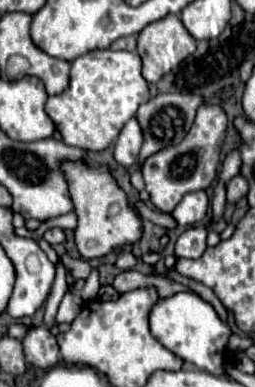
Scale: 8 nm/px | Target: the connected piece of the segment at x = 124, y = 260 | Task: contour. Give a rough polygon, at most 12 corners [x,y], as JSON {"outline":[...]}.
{"outline":[[120,249],[116,263],[124,269],[136,265],[136,257],[130,251]]}

